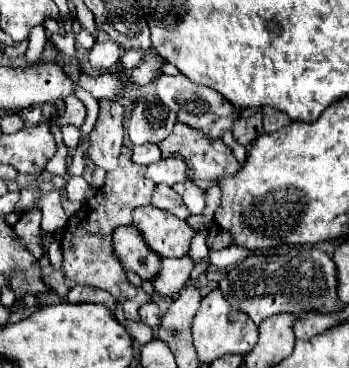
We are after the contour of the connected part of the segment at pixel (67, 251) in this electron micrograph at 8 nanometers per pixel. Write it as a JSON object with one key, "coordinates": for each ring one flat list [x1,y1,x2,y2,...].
{"coordinates":[[124,145,120,159,118,159,118,167,114,171,106,173,106,181,96,191,96,195,90,197,82,205,82,209,70,217,70,221,64,227,62,241,60,241,62,259,64,259,62,269,52,271,50,275,44,275,42,279,60,297,66,297,68,291,74,287,74,283,104,289,104,291,112,293,118,303,122,303,126,319,140,321,138,309,144,303,150,303,152,299,142,291,142,287,134,287,126,279,126,271,122,269,120,261,116,259,114,247,112,247,114,229,120,225,132,225,134,209,140,205,150,205,150,197,154,191,154,183,144,177,144,167,136,165,130,157,132,157,132,149]]}

